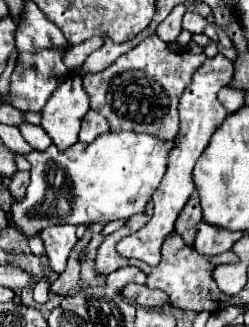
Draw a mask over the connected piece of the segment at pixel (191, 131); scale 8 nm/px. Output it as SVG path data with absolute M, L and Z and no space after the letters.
M217 55L213 59L207 59L199 69L197 73L193 75L193 81L191 85L185 89L181 101L179 101L179 115L181 115L181 131L177 135L177 147L171 151L169 155L169 165L167 165L167 171L163 175L163 181L161 185L157 187L157 191L153 193L153 205L155 205L155 213L151 217L151 221L139 229L137 233L129 235L129 237L123 237L119 243L117 243L117 253L121 257L127 257L127 259L139 259L151 267L155 267L159 261L161 261L161 245L163 241L167 239L167 235L171 235L173 231L173 225L175 225L175 219L177 215L181 213L183 205L187 203L187 199L193 195L195 187L193 187L193 179L191 179L191 173L193 173L193 167L199 159L199 155L205 151L205 147L209 145L211 141L211 135L215 133L215 129L225 121L227 117L227 109L217 101L217 93L221 87L227 87L233 79L233 61L227 59L225 55Z

